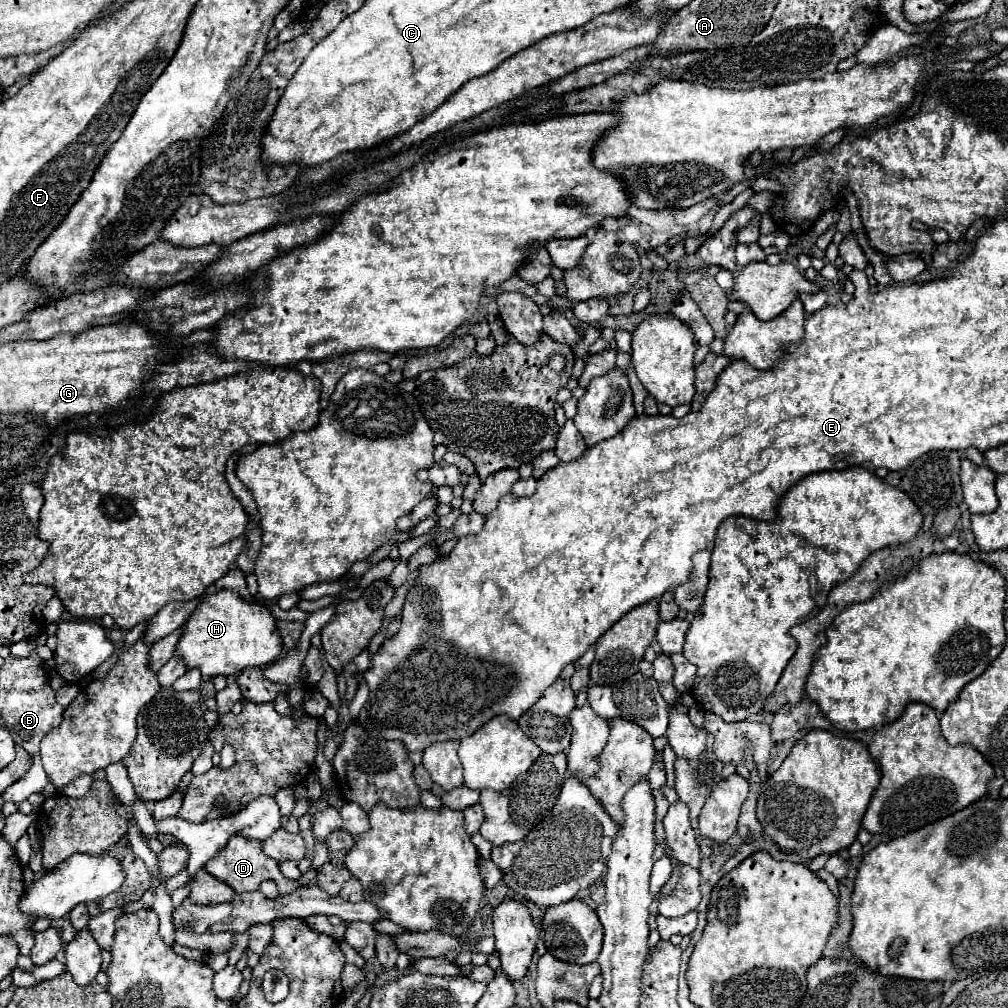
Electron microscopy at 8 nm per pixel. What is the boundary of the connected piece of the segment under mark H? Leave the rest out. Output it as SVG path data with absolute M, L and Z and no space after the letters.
M213 591L203 597L201 605L195 609L195 613L189 617L189 621L183 625L183 637L179 639L177 651L179 657L187 663L187 669L199 667L199 671L207 677L215 675L237 675L247 667L261 667L269 665L283 653L283 639L277 631L277 619L273 617L271 609L259 601L245 601L235 591Z

